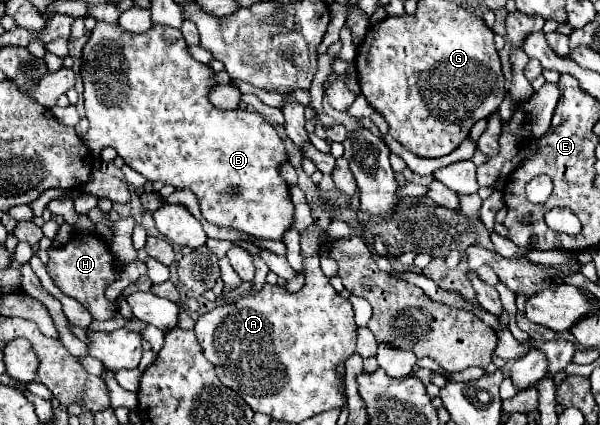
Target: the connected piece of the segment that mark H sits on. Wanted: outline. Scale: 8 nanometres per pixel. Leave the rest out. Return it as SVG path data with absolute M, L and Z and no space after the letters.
M76 235L68 245L64 247L52 247L48 251L50 255L50 263L48 263L48 273L52 277L52 281L56 283L56 287L68 295L74 297L76 301L80 301L94 319L112 319L116 313L116 305L108 303L104 297L104 289L106 285L110 285L112 281L118 279L118 273L114 271L114 255L108 249L108 245L100 239L98 245L98 237L92 235Z

